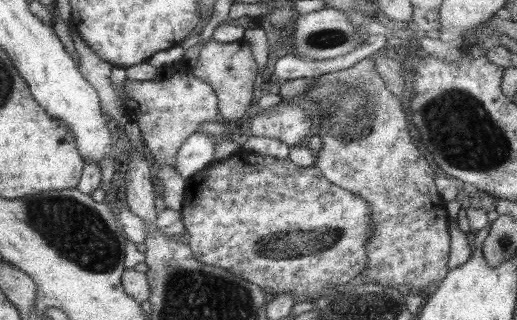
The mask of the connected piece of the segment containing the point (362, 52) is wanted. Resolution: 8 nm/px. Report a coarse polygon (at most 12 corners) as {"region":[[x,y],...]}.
{"region":[[384,34],[367,36],[341,56],[324,60],[287,53],[275,61],[278,82],[329,75],[383,49]]}

